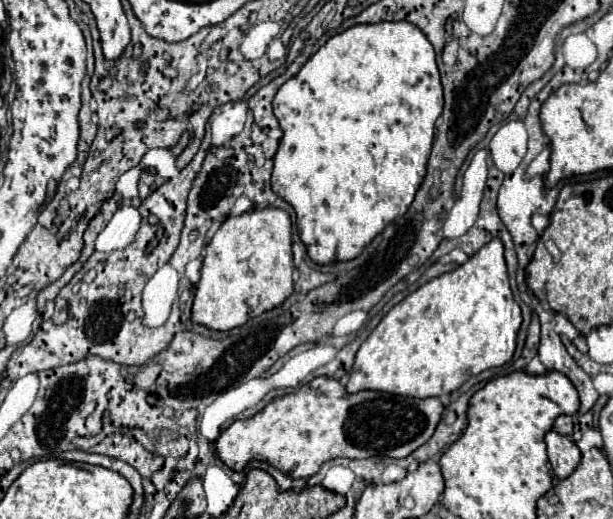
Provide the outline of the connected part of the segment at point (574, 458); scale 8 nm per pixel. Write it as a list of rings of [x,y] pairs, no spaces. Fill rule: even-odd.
[[[555,430],[545,436],[545,444],[553,472],[557,474],[557,478],[567,478],[579,466],[581,450],[569,436],[561,436]]]

